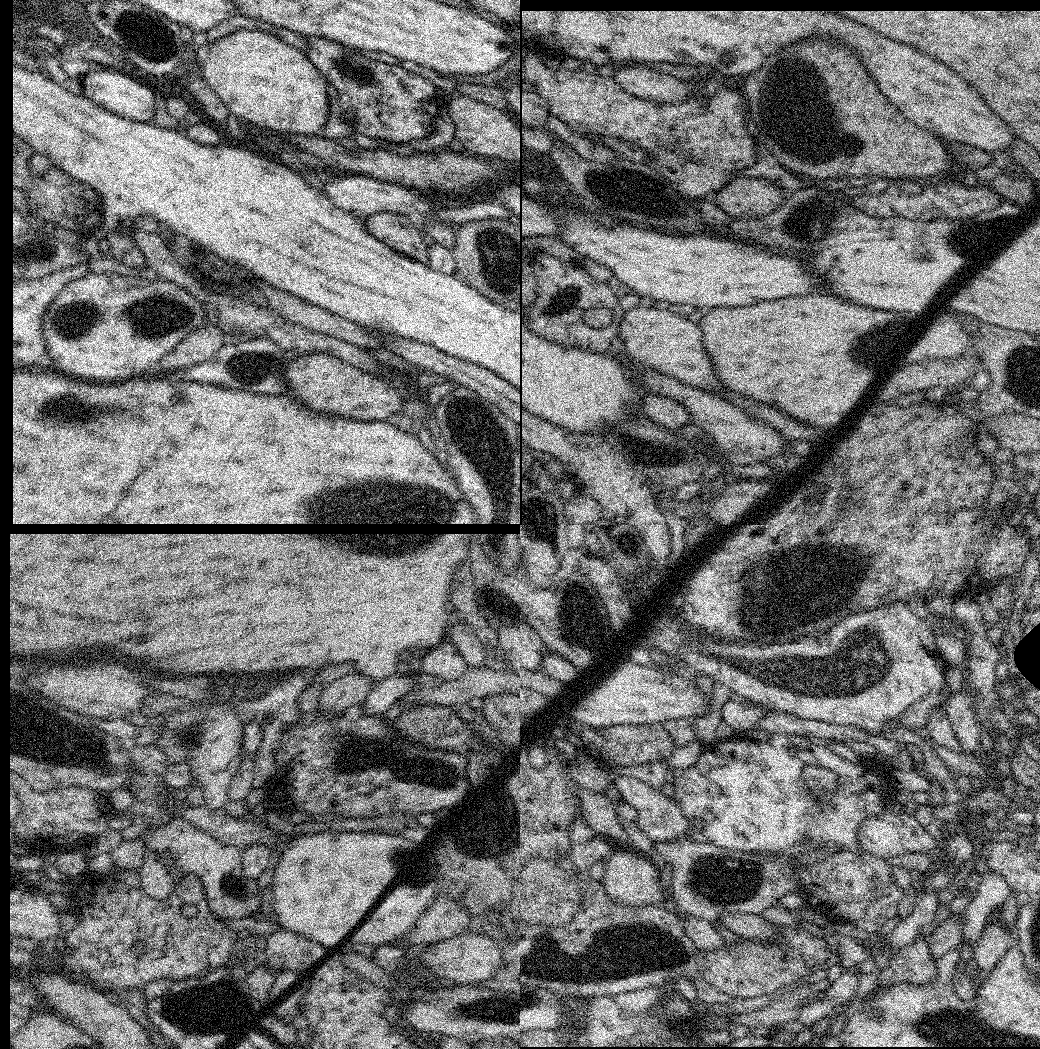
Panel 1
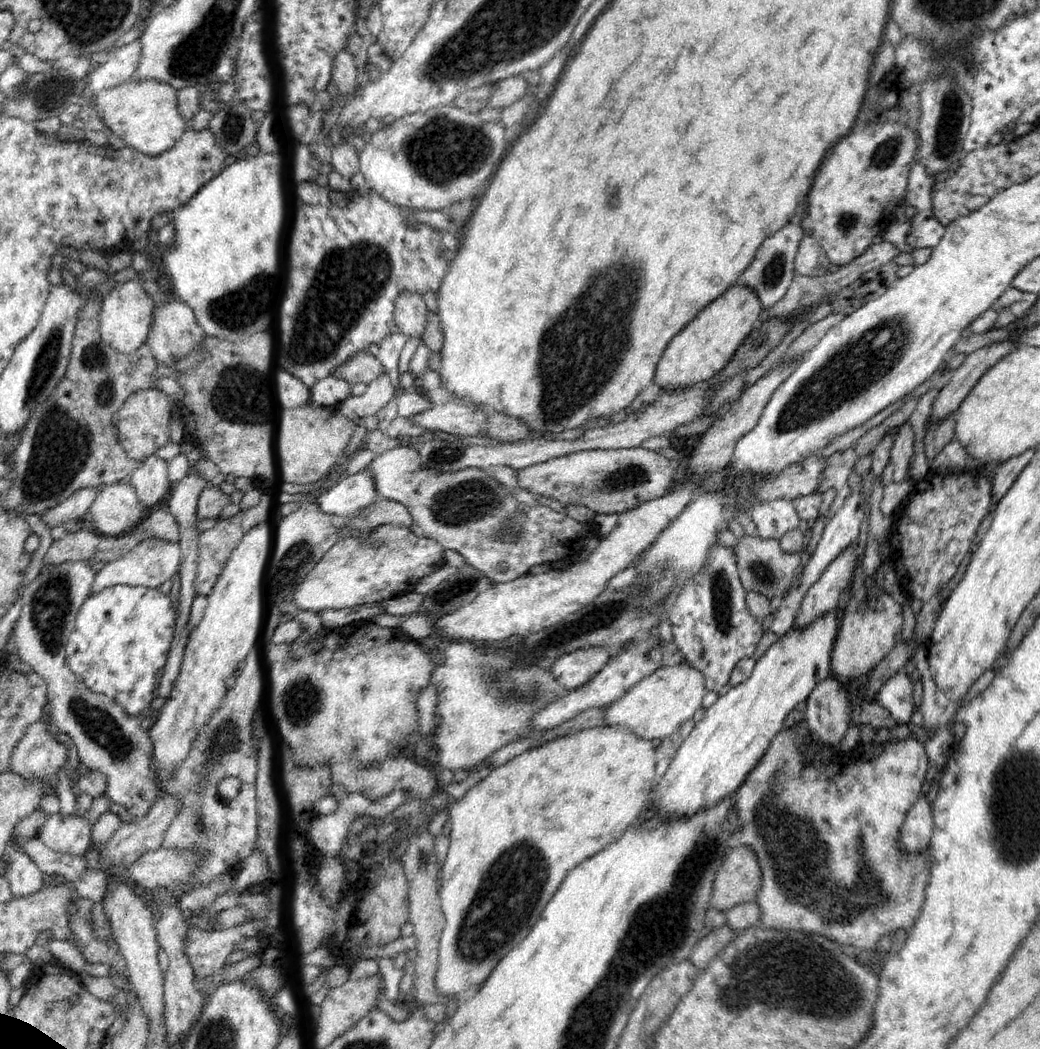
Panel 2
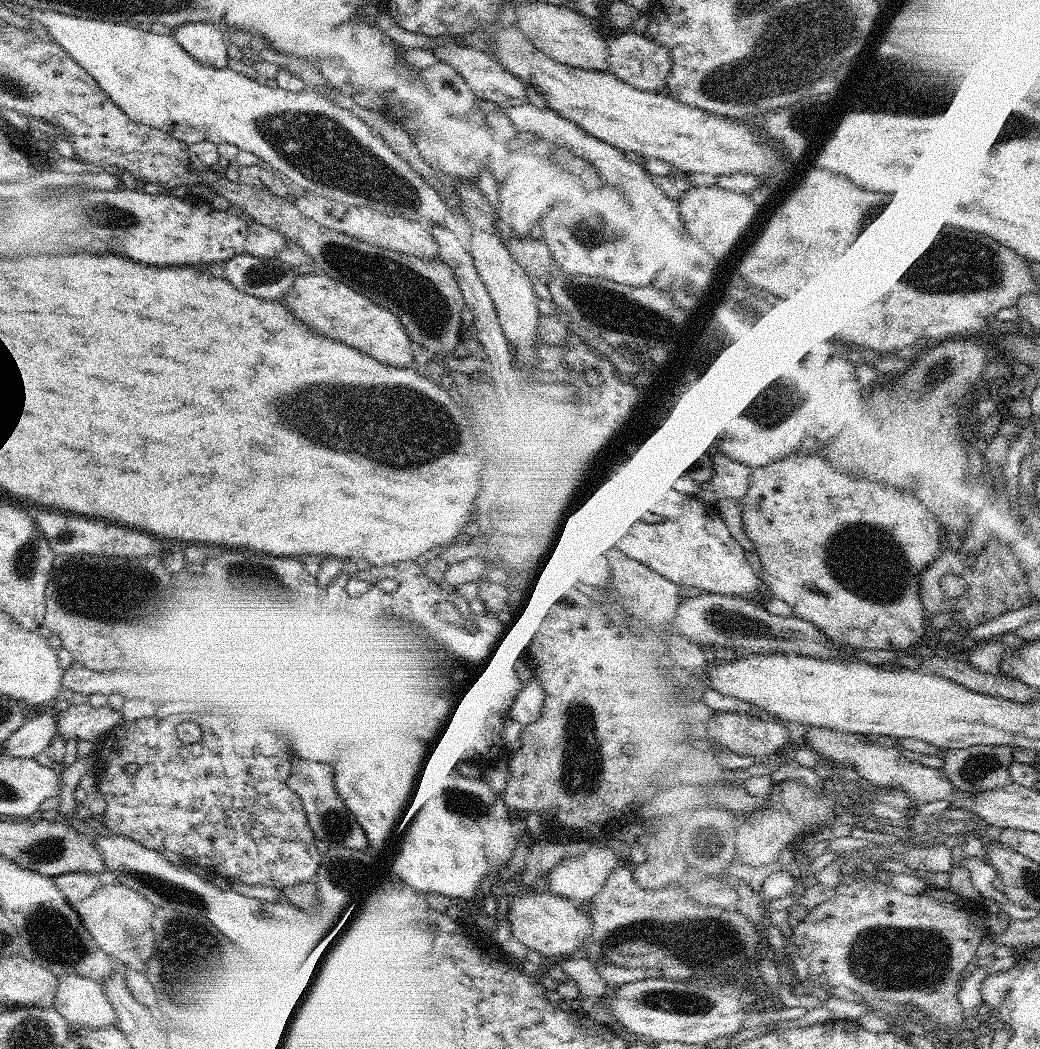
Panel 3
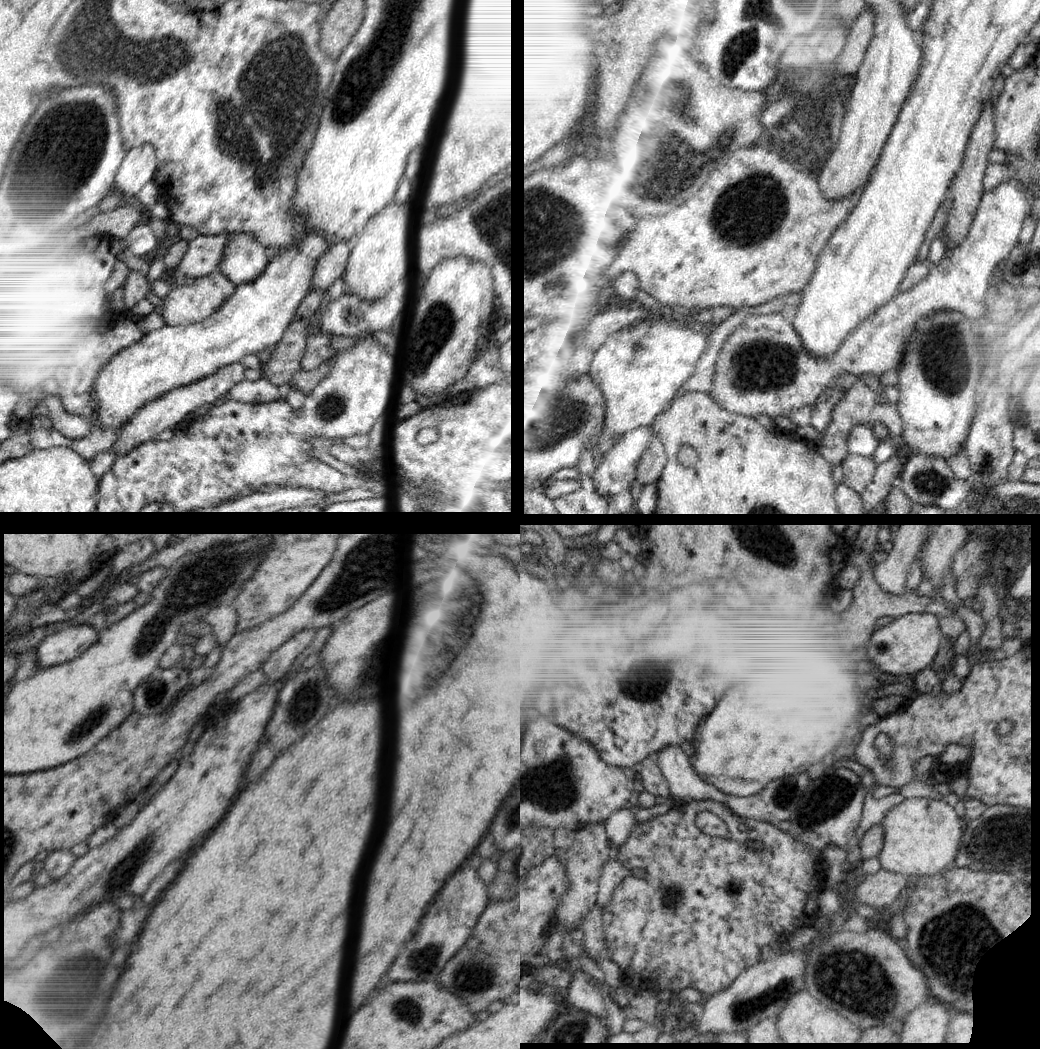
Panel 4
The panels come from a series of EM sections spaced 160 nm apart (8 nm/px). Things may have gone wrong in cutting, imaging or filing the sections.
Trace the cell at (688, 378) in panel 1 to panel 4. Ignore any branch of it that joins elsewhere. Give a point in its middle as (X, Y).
(386, 249)

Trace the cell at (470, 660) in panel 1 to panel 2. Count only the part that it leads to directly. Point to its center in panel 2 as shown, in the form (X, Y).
(463, 420)

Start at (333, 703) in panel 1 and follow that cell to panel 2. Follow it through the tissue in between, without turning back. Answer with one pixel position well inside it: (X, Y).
(410, 316)

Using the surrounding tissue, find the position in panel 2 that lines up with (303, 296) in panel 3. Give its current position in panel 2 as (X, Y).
(748, 278)

